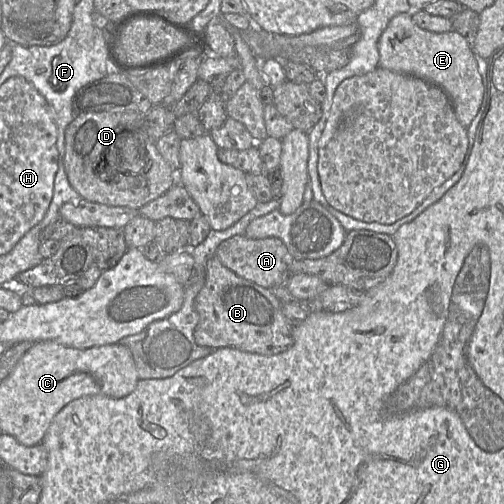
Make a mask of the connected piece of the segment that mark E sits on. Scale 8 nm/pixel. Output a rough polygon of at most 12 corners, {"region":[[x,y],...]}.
{"region":[[393,17],[379,67],[423,79],[449,97],[468,129],[486,87],[455,31]]}

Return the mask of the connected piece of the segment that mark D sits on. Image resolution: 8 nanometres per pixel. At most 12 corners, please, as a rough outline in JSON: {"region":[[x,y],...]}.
{"region":[[88,112],[65,131],[84,200],[140,209],[176,183],[146,114]]}

